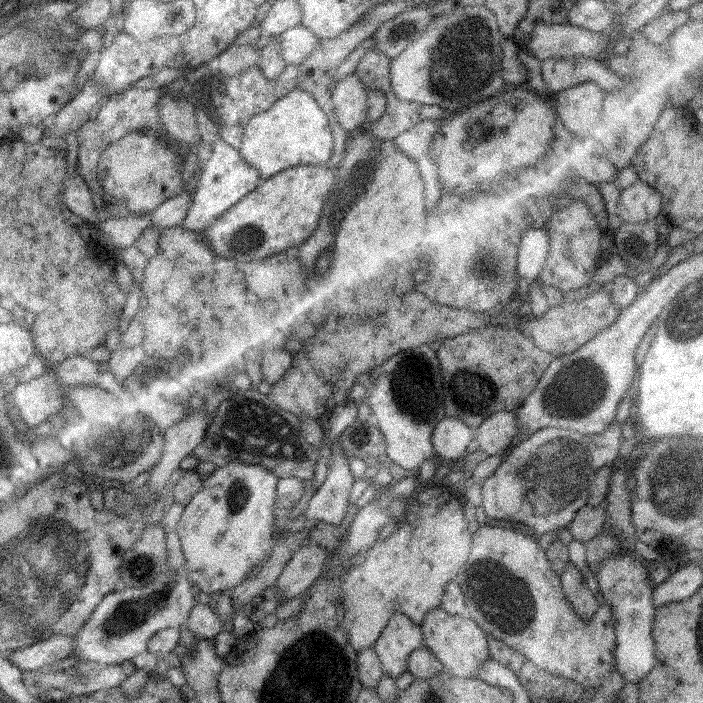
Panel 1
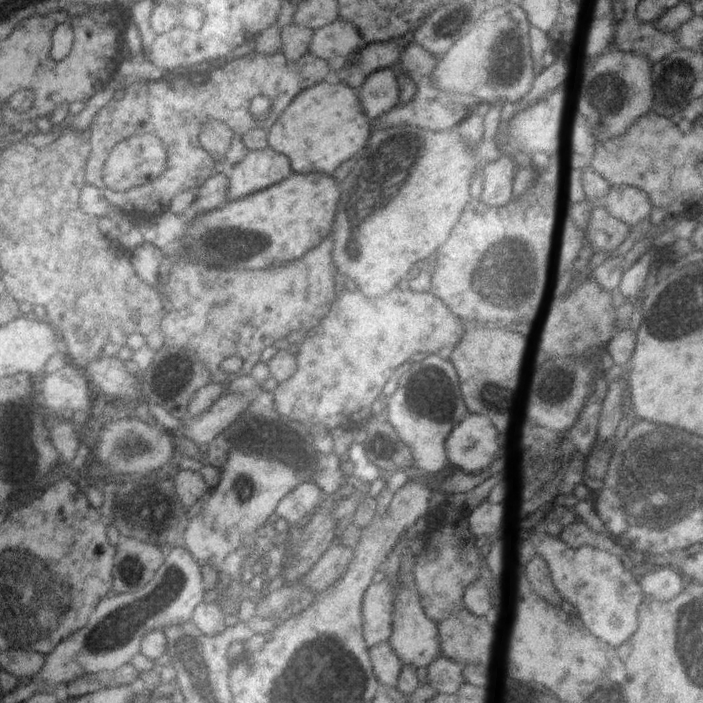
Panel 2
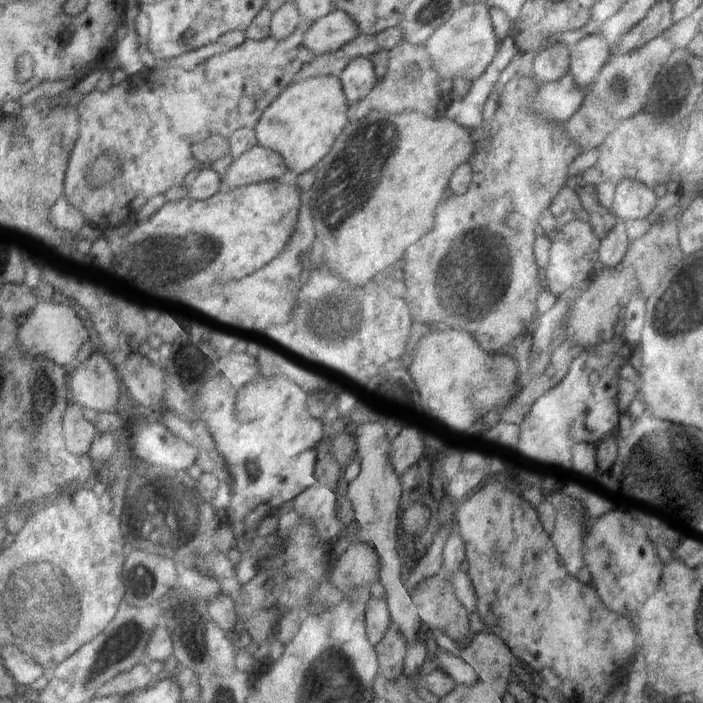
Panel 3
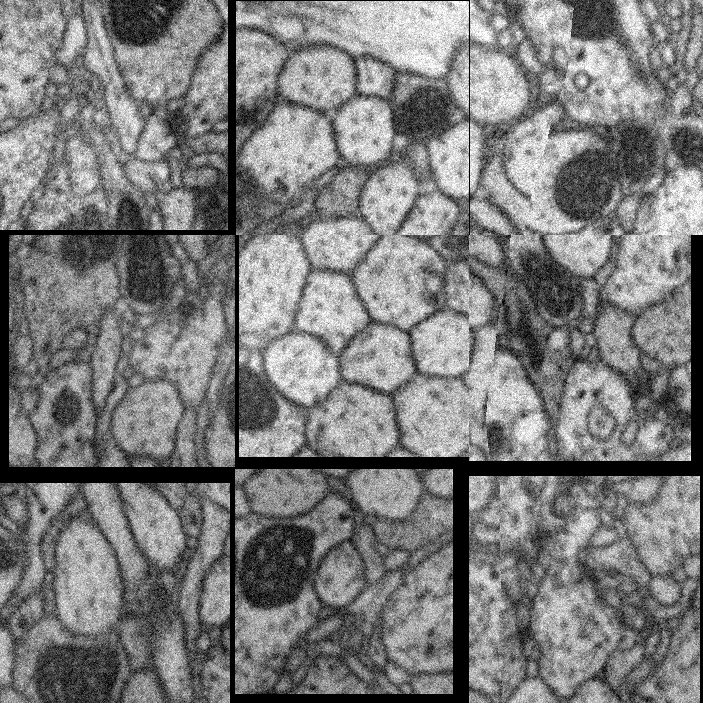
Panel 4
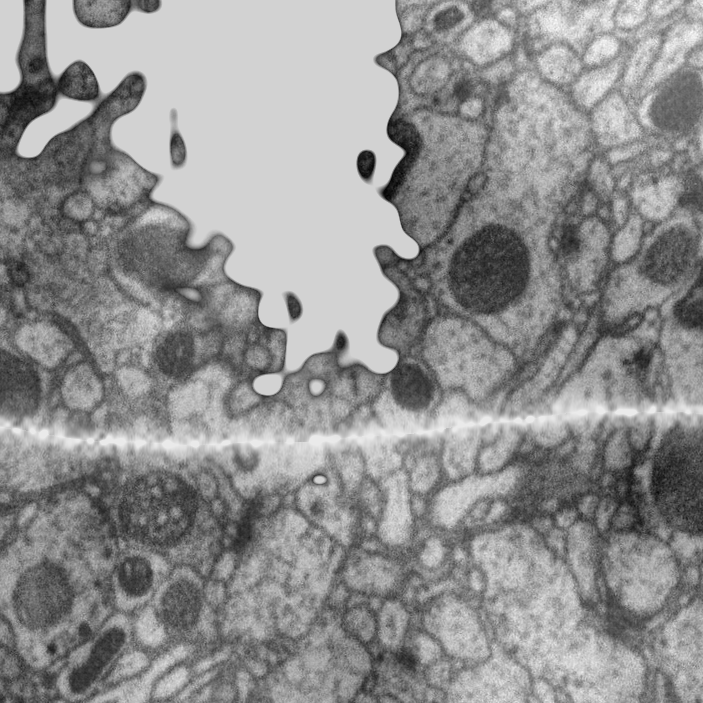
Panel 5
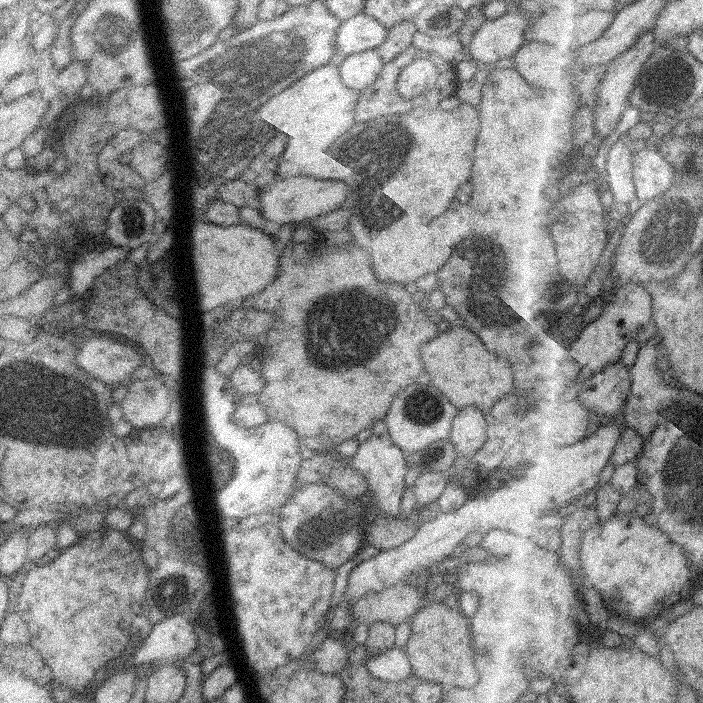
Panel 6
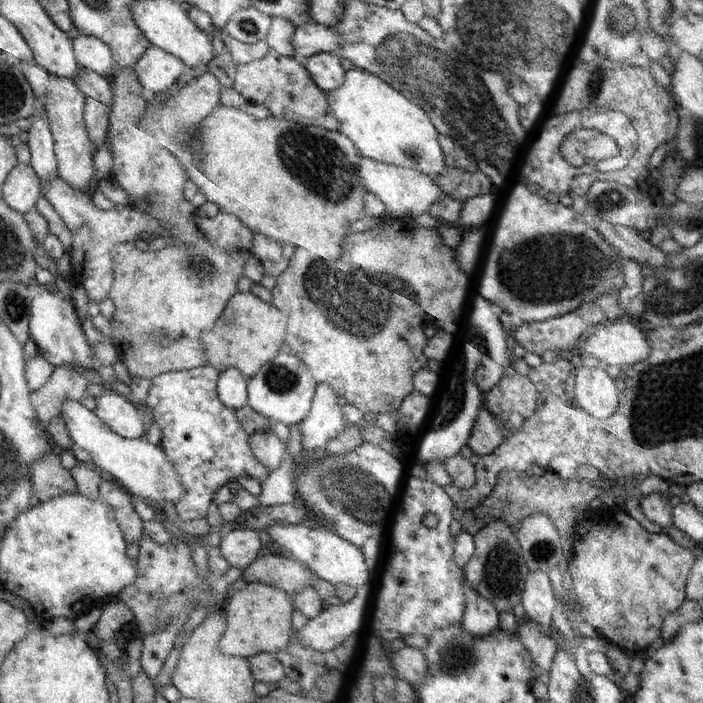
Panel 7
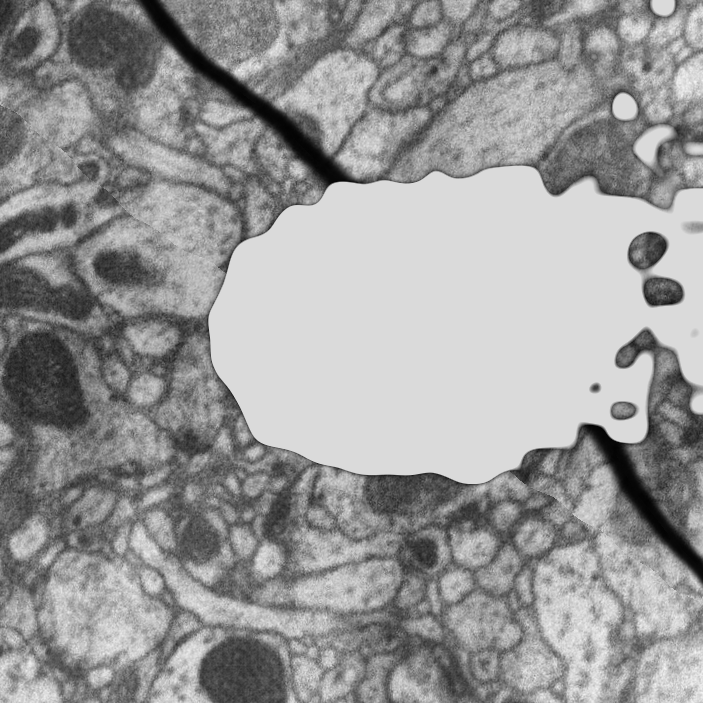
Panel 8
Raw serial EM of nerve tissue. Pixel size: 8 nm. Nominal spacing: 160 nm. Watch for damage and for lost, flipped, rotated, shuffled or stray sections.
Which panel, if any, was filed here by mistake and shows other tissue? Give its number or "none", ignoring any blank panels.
4

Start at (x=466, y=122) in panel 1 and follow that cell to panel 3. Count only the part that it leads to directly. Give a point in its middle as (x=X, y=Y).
(x=557, y=101)

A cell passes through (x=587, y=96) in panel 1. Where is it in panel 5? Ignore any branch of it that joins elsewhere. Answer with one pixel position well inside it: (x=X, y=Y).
(x=604, y=49)

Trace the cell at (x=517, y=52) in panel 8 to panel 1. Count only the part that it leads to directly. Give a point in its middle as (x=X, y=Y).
(x=560, y=75)

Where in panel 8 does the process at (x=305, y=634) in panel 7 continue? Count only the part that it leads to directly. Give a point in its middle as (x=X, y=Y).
(x=210, y=608)

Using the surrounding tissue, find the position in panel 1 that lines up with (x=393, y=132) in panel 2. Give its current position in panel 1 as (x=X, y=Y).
(x=369, y=135)

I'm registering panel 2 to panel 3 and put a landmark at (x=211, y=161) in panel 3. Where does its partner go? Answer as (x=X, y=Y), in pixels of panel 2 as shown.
(x=235, y=163)

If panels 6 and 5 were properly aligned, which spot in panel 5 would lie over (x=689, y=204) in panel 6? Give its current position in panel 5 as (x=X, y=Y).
(x=700, y=225)

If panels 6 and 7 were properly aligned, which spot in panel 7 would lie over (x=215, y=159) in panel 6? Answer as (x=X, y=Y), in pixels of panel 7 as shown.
(x=500, y=146)

